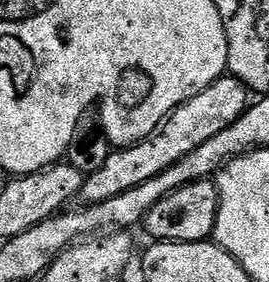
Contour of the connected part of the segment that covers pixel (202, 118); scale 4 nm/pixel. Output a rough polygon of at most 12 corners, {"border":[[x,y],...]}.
{"border":[[223,76],[85,175],[79,207],[160,176],[252,105]]}

